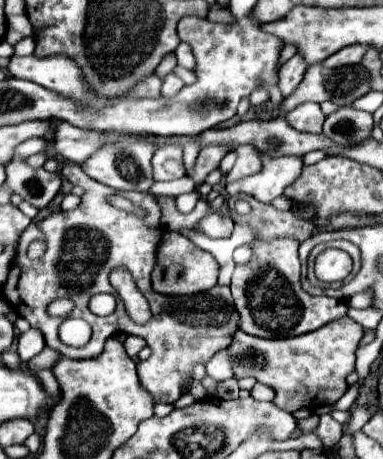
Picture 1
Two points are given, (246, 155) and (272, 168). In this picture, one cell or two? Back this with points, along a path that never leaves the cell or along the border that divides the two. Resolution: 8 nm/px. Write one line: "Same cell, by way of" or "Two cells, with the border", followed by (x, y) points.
Two cells, with the border (228, 185), (260, 172), (260, 169), (262, 169), (262, 153)

